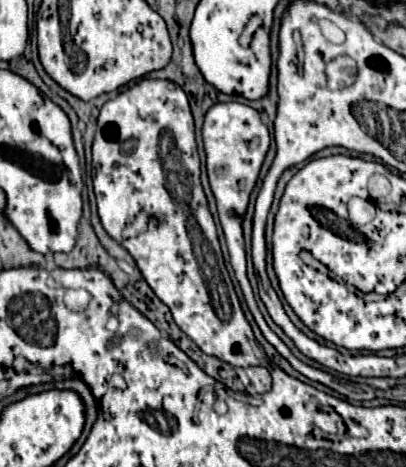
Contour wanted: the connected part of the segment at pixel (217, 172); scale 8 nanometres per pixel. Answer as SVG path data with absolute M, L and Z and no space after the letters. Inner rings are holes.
M228 102L228 104L214 104L204 118L204 128L202 128L202 136L204 136L204 150L206 150L206 168L208 168L208 178L210 178L210 186L216 198L216 206L218 206L218 216L220 216L220 224L228 244L228 252L230 252L230 262L236 274L236 280L240 282L244 300L256 320L256 324L261 330L266 340L292 364L294 370L298 370L300 374L304 374L308 380L320 382L336 392L340 392L342 396L350 398L350 400L364 400L364 386L358 386L354 382L348 382L348 386L342 386L330 372L324 372L320 368L312 368L304 362L300 362L296 356L292 356L292 352L288 350L288 346L276 336L264 320L254 297L252 286L246 278L246 252L244 252L244 238L242 238L242 216L246 212L248 206L248 196L256 184L256 178L260 174L260 166L264 162L264 156L268 152L270 146L270 134L268 128L260 122L260 114L240 102Z

